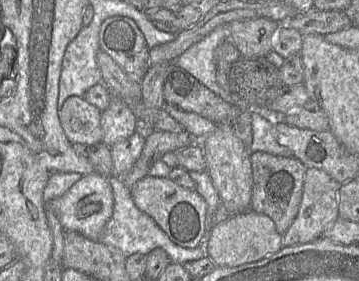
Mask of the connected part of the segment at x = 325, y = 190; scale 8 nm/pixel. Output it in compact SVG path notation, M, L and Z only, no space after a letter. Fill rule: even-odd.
M307 168L305 171L302 197L298 212L292 224L282 235L282 244L285 247L310 243L321 238L338 217L338 190L337 183L325 171L317 168Z

